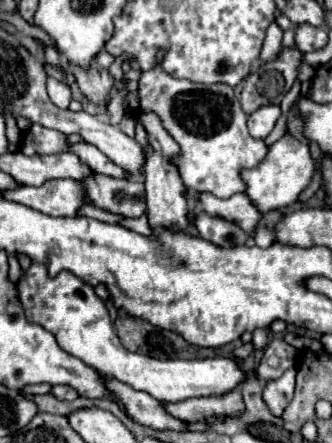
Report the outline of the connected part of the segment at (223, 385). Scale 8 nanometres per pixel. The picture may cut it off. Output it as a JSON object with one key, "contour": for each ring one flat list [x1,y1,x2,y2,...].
{"contour":[[32,262,28,270,22,272,16,288,20,304,28,322,44,326,56,336,58,346,80,358,84,364,92,366,96,372,114,376,116,380,132,386,134,390,144,390,162,402,180,402,194,396,214,396,226,394,238,388,246,376,240,364,232,358,206,358,206,360,156,360,138,352,126,350,112,326,104,300,94,292,94,286,76,278,72,272,60,272,58,276,48,276,46,264]]}

